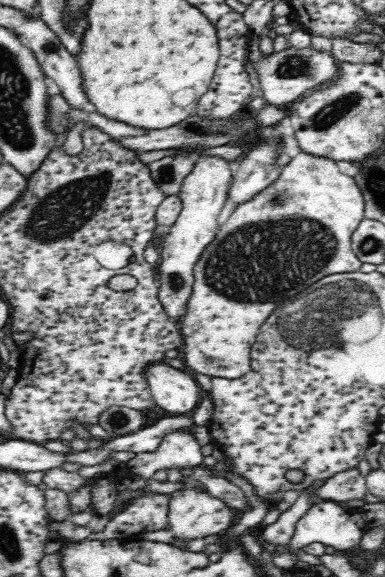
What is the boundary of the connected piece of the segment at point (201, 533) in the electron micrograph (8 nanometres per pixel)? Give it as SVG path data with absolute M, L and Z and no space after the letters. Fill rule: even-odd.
M196 487L186 489L179 494L172 493L172 498L170 498L169 529L183 547L186 542L191 540L223 533L237 521L237 517L237 512L226 506L222 500L218 500Z

